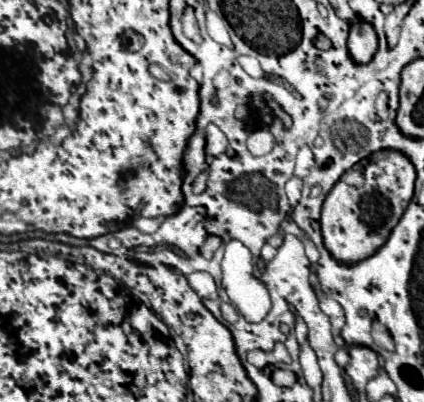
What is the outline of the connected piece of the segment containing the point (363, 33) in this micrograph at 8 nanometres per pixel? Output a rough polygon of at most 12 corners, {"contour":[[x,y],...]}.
{"contour":[[351,22],[347,48],[357,64],[377,52],[375,30]]}

